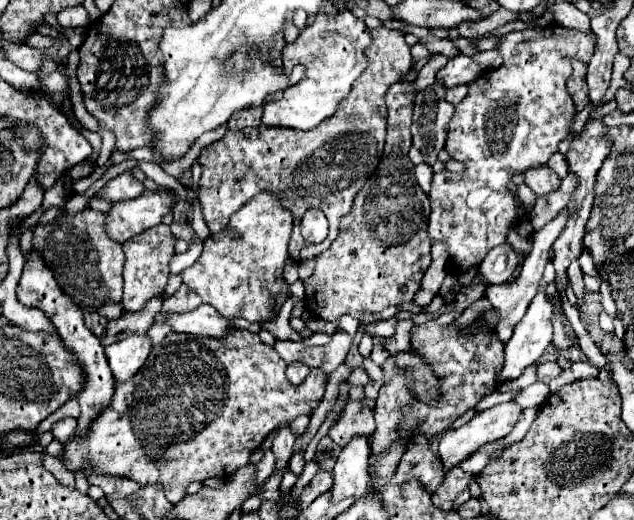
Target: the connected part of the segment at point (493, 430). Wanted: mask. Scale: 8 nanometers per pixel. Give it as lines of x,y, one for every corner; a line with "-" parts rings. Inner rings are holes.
515,402
501,403
489,408
489,410
483,410
483,412
475,414
475,418
469,424
465,424
465,426
461,426
457,430
447,430
441,436
441,442
439,442
439,458
443,462
445,472
459,466
465,458
469,458
473,452
477,452
483,444
507,436
521,418
522,412
523,410

